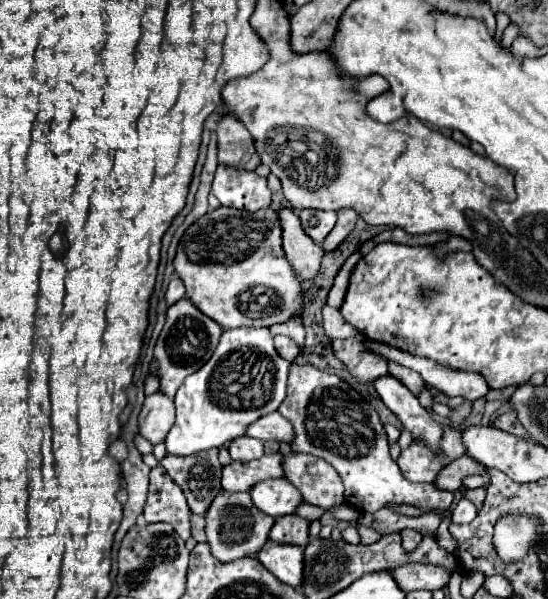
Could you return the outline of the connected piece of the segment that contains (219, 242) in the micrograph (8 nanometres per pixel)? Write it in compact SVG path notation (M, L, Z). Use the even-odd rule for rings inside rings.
M219 207L203 215L185 231L173 265L177 275L185 281L187 297L223 329L271 327L273 323L289 321L289 317L301 317L301 281L285 259L281 247L281 221L273 207L255 213ZM255 285L265 285L283 299L279 309L265 319L249 319L239 311L239 295Z

